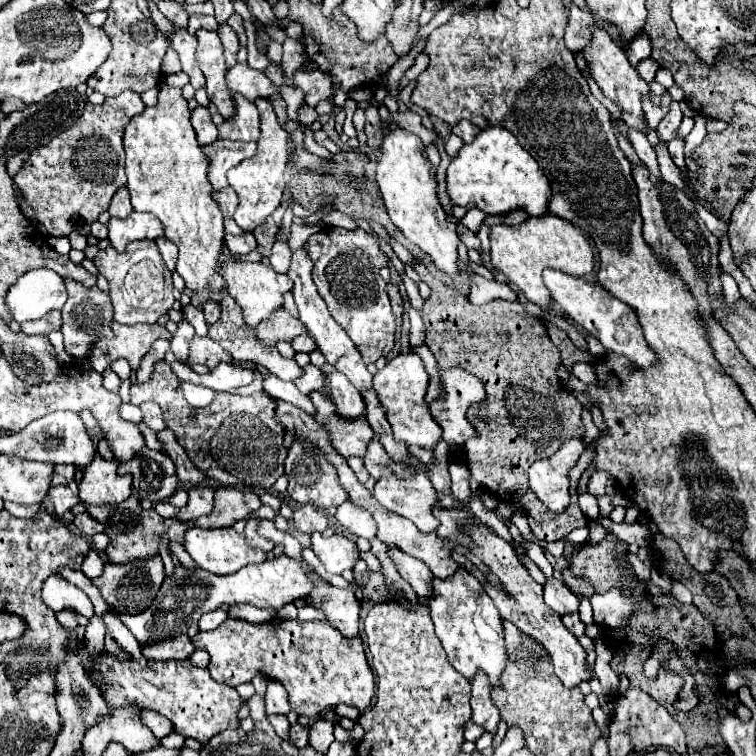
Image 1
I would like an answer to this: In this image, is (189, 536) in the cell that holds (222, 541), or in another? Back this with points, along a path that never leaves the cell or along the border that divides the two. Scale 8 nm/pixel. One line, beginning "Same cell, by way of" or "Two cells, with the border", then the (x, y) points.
Same cell, by way of (216, 547)

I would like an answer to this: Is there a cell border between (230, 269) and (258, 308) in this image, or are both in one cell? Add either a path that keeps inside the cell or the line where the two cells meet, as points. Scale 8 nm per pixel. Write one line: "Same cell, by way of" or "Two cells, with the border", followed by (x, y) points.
Same cell, by way of (249, 288)

